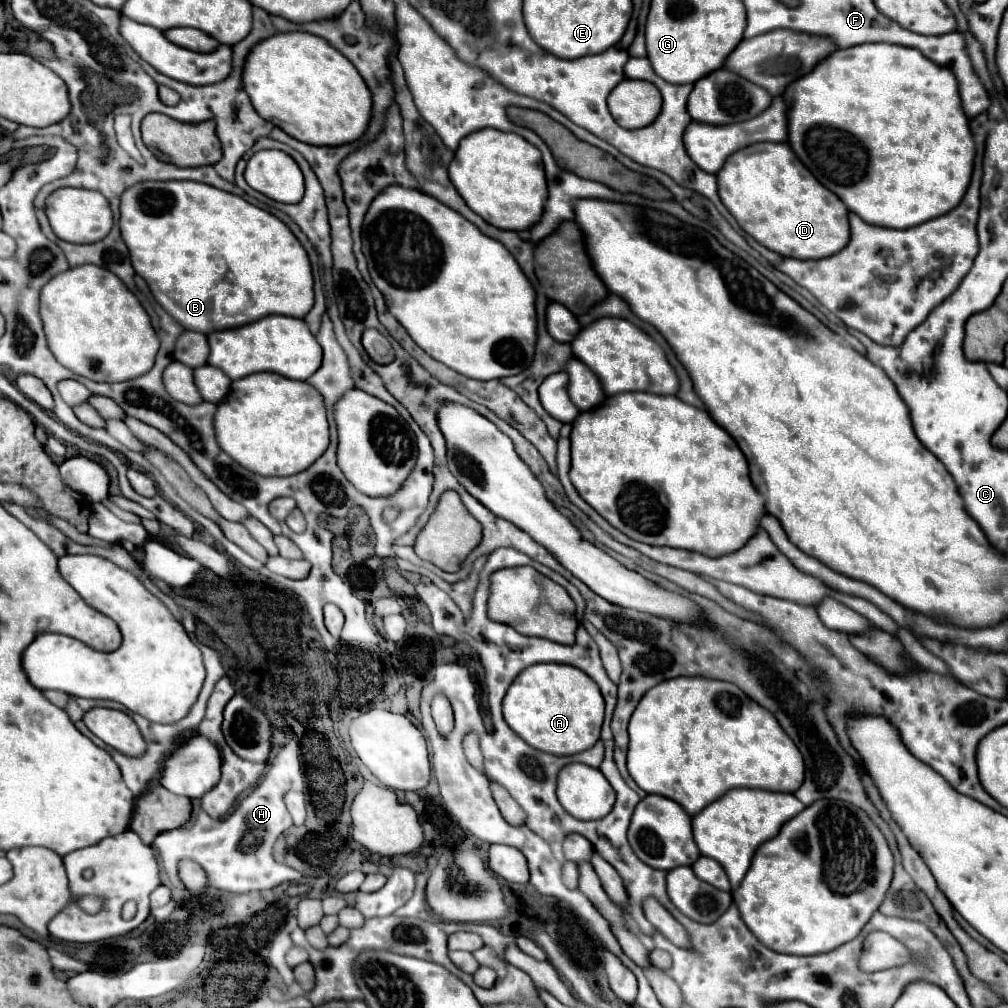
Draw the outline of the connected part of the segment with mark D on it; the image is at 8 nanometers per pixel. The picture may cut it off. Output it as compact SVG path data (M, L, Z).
M759 142L741 148L739 152L733 152L725 160L723 168L717 172L717 186L719 186L721 202L733 214L737 224L759 244L763 244L765 248L781 256L791 256L799 260L807 260L807 258L819 260L839 252L849 240L847 208L833 192L823 188L807 168L803 168L801 160L791 152L787 142L781 144Z

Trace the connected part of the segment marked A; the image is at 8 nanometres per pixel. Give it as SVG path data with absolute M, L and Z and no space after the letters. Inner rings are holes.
M555 662L525 668L503 698L505 722L529 746L555 756L571 756L589 750L599 740L603 708L605 704L599 686L585 672Z

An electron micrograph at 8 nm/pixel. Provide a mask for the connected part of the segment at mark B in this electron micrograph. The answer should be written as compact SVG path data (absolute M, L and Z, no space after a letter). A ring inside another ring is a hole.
M139 182L121 196L119 230L135 272L185 330L209 334L269 314L303 318L313 306L307 252L273 214L203 182Z

